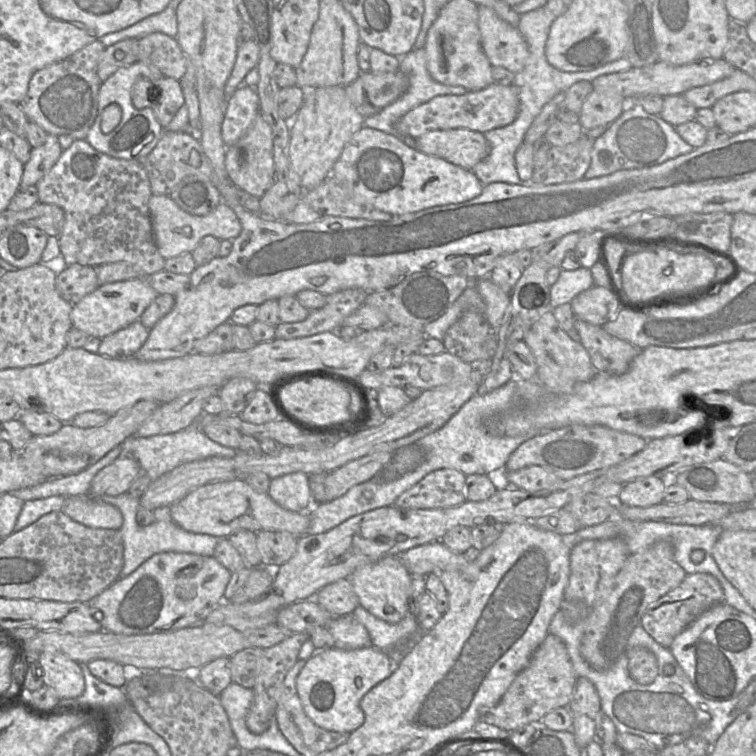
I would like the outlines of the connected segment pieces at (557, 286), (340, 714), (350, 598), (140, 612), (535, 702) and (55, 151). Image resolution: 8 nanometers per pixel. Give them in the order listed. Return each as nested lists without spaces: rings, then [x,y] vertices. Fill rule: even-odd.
[[[590,269],[561,270],[558,280],[550,287],[550,309],[553,311],[558,306],[570,304],[576,296],[593,286]]]
[[[370,646],[354,650],[341,650],[329,647],[317,651],[307,660],[305,667],[297,679],[297,692],[306,715],[319,727],[335,732],[351,733],[365,721],[365,714],[360,708],[364,695],[373,687],[391,676],[394,664],[391,659],[379,649]],[[356,678],[361,678],[362,686],[356,686]]]
[[[349,578],[325,586],[316,594],[316,601],[334,617],[352,615],[360,605]]]
[[[162,552],[153,555],[134,572],[120,577],[88,604],[102,612],[102,630],[136,635],[171,632],[199,625],[224,601],[232,573],[214,556],[192,553]],[[181,590],[194,591],[190,599],[180,597]]]
[[[549,634],[533,653],[528,665],[517,675],[498,704],[485,709],[480,721],[514,731],[529,723],[540,723],[543,717],[558,707],[568,707],[577,681],[564,642]]]
[[[48,134],[43,145],[31,149],[30,158],[24,164],[20,188],[35,186],[56,164],[62,152],[58,136]]]

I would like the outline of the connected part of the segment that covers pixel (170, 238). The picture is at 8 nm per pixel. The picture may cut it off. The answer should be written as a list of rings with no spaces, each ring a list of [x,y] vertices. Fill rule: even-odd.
[[[152,195],[149,199],[149,209],[155,243],[165,259],[192,253],[205,236],[214,236],[220,241],[234,240],[242,230],[235,212],[225,202],[221,202],[208,215],[197,216],[181,209],[168,195]]]

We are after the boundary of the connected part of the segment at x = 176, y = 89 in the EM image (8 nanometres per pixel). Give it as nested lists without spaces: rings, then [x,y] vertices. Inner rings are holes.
[[[162,77],[155,84],[158,86],[160,98],[155,100],[156,89],[152,89],[149,94],[150,108],[165,131],[165,128],[185,103],[183,90],[179,80],[170,77]]]

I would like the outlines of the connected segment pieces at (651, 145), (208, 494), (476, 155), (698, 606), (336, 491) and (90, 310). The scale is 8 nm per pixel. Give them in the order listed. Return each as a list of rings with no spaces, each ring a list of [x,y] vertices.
[[[632,102],[594,141],[591,163],[583,179],[607,176],[619,170],[656,166],[693,150],[694,148],[681,138],[674,126],[659,115],[646,112],[640,104]]]
[[[244,479],[210,483],[196,488],[169,507],[168,517],[184,530],[228,538],[242,530],[287,531],[295,536],[306,535],[310,526],[309,512],[291,512],[278,505],[268,493],[253,489]]]
[[[464,128],[432,130],[415,140],[418,151],[467,170],[472,170],[490,153],[490,145],[483,133]]]
[[[708,573],[687,574],[678,586],[648,608],[641,617],[640,625],[657,643],[669,648],[679,633],[703,612],[721,602],[724,602],[723,589],[713,575]]]
[[[376,452],[350,461],[329,472],[324,480],[325,502],[333,501],[343,496],[353,486],[379,475],[390,462],[393,454],[390,452]]]
[[[134,278],[99,286],[74,304],[71,311],[72,328],[102,339],[140,319],[145,309],[160,295],[145,278]]]

